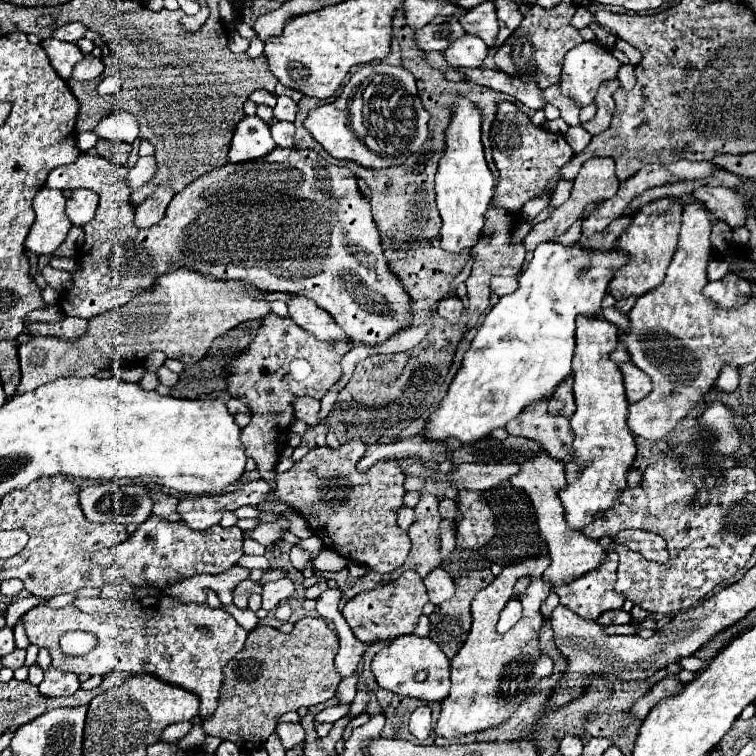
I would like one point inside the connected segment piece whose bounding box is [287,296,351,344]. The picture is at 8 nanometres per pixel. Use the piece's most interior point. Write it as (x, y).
(305, 313)

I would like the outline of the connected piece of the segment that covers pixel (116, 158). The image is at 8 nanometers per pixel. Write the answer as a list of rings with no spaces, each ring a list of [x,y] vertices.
[[[97,140],[95,144],[99,156],[115,162],[115,164],[125,164],[131,152],[131,144],[121,144],[121,142],[109,142],[109,140]]]

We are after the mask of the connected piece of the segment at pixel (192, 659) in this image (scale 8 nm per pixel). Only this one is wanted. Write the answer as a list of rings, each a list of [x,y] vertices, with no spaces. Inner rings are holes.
[[[169,596],[143,598],[133,604],[121,606],[109,616],[85,614],[75,606],[57,610],[37,606],[23,616],[23,624],[29,642],[35,646],[45,646],[57,670],[89,676],[105,676],[113,670],[133,672],[133,676],[143,672],[155,674],[165,682],[195,692],[199,700],[203,700],[203,718],[209,718],[215,712],[223,680],[221,670],[239,650],[243,650],[247,638],[247,630],[241,628],[229,612],[221,608],[209,608],[207,604],[185,604]],[[203,626],[209,628],[209,636],[201,634],[199,628]],[[69,630],[93,632],[99,644],[85,656],[67,658],[61,654],[59,638]]]

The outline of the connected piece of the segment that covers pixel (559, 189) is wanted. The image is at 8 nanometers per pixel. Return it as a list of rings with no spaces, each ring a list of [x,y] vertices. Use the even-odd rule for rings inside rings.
[[[561,180],[561,182],[557,182],[555,192],[553,192],[553,196],[551,196],[551,202],[549,202],[549,204],[551,204],[553,208],[561,206],[561,204],[569,198],[571,188],[573,188],[573,180]]]

